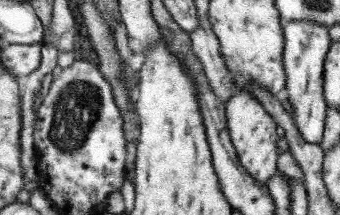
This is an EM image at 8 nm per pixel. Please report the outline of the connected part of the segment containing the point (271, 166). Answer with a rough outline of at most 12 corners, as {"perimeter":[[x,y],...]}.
{"perimeter":[[248,93],[226,104],[242,165],[268,184],[278,172],[275,117]]}

